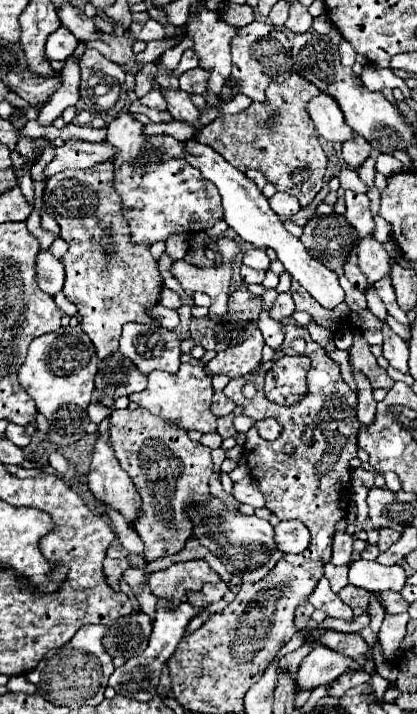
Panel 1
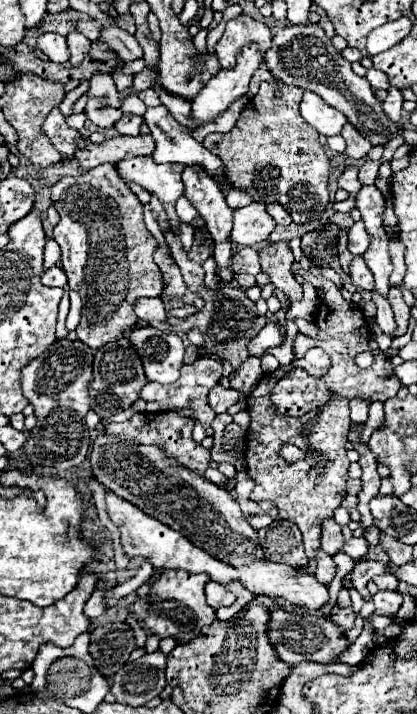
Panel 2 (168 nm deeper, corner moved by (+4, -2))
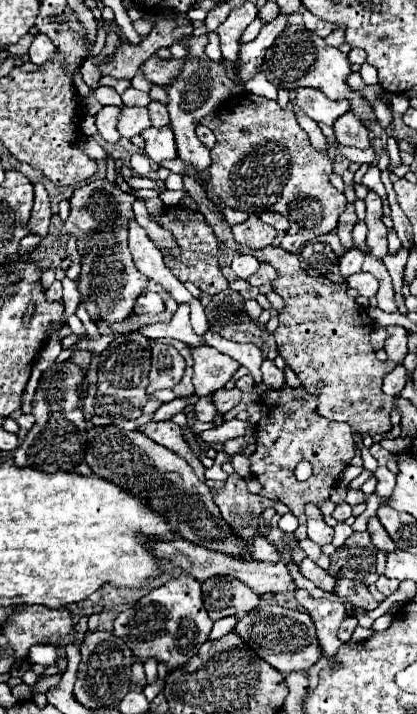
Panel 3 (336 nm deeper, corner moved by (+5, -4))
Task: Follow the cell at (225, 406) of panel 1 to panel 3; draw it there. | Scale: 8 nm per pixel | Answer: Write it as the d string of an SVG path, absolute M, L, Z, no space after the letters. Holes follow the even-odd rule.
M232 388L232 390L218 390L218 392L214 392L214 396L212 396L212 400L214 400L214 406L216 406L216 410L220 412L220 414L226 414L228 410L232 410L238 402L240 402L240 396L242 396L242 392L238 390L238 388Z

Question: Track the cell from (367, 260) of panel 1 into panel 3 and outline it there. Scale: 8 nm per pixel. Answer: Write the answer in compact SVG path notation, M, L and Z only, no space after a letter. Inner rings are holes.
M358 272L358 274L352 274L348 278L348 286L358 290L362 296L366 298L372 298L376 296L376 290L378 290L378 282L372 274L366 274L366 272Z

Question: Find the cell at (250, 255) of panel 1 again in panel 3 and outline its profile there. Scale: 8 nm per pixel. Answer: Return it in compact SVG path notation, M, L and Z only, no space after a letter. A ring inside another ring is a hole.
M236 254L230 268L236 272L238 278L250 278L258 270L258 260L252 254Z

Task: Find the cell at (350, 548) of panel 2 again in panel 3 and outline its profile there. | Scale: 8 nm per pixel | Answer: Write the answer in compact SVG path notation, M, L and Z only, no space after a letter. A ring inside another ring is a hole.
M344 522L336 524L336 526L334 526L334 540L332 540L332 544L334 544L336 548L340 548L342 542L346 542L348 536L352 536L352 532L354 532L354 530L352 530L348 524L344 524Z

